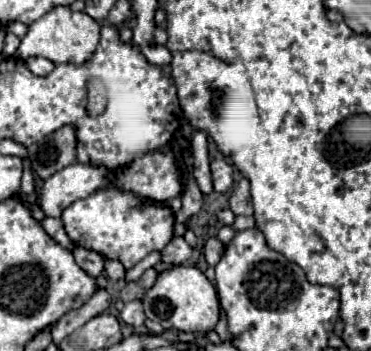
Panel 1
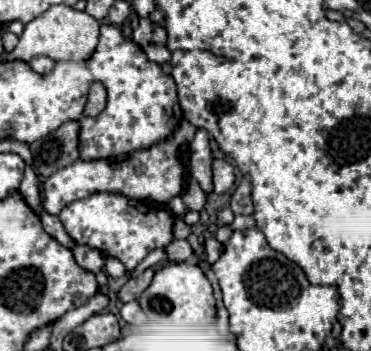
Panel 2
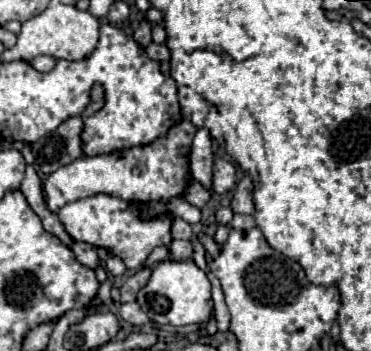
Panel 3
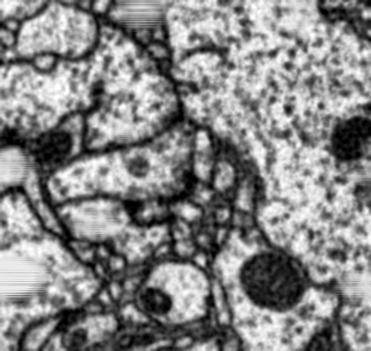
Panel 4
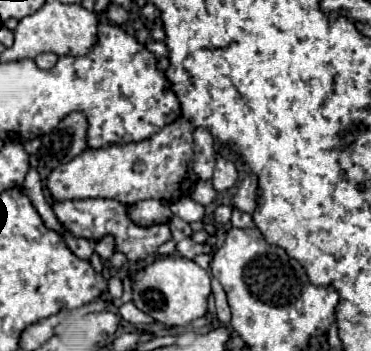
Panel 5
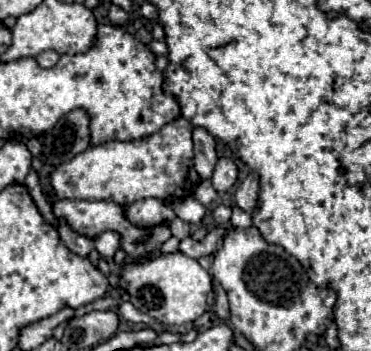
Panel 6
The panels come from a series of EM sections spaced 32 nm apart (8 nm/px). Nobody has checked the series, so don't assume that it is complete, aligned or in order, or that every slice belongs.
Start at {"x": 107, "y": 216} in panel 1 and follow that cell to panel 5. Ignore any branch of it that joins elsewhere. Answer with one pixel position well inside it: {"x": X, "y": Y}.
{"x": 93, "y": 220}

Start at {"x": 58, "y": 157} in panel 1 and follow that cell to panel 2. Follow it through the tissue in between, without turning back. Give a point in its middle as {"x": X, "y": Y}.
{"x": 57, "y": 151}

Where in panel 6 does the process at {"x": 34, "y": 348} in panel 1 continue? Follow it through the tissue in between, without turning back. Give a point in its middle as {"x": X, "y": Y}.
{"x": 33, "y": 337}

